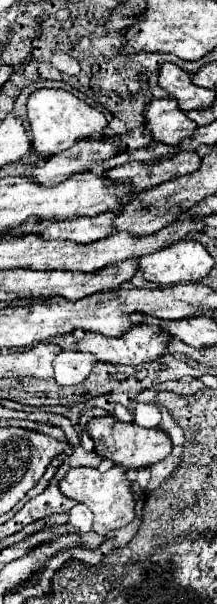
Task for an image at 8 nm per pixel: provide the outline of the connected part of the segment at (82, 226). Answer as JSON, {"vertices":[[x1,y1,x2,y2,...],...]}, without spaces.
{"vertices":[[104,211,104,215,84,217,84,219,66,219,64,223,50,223,42,231,42,239,68,239,74,243,94,243,104,237,112,237,112,219,118,211]]}

